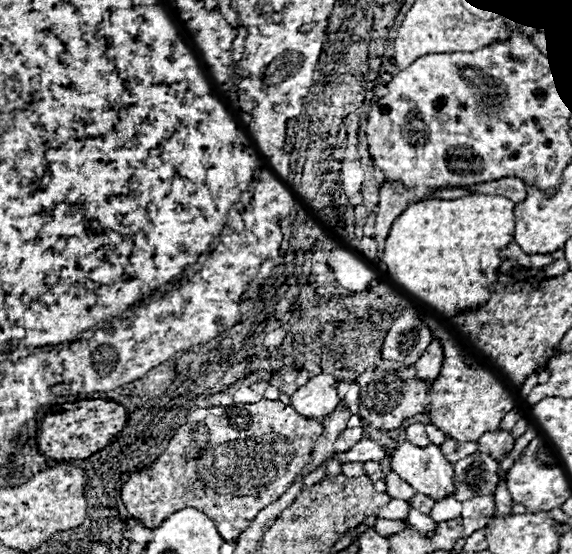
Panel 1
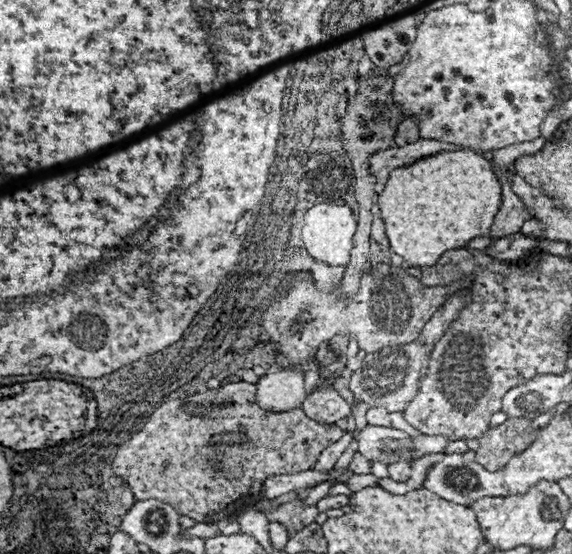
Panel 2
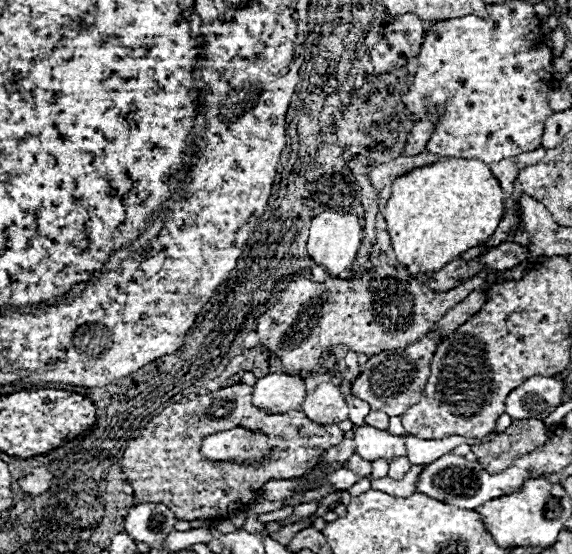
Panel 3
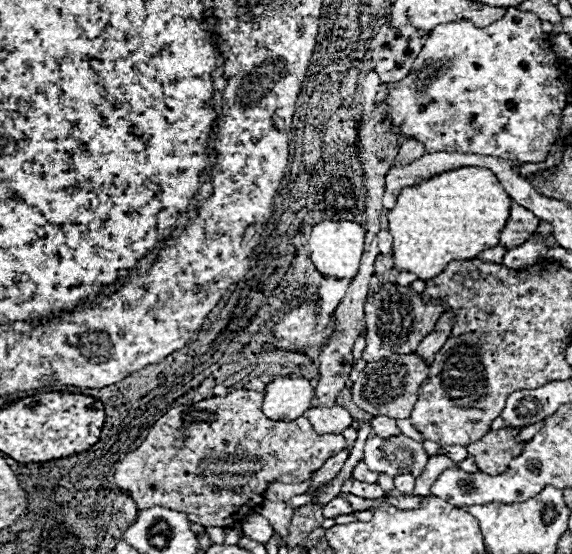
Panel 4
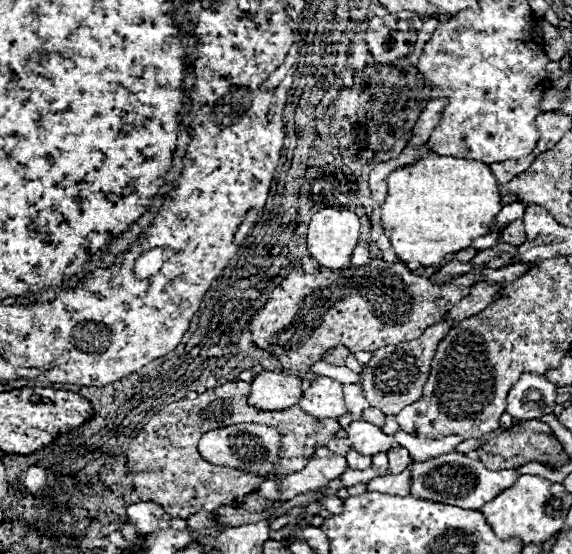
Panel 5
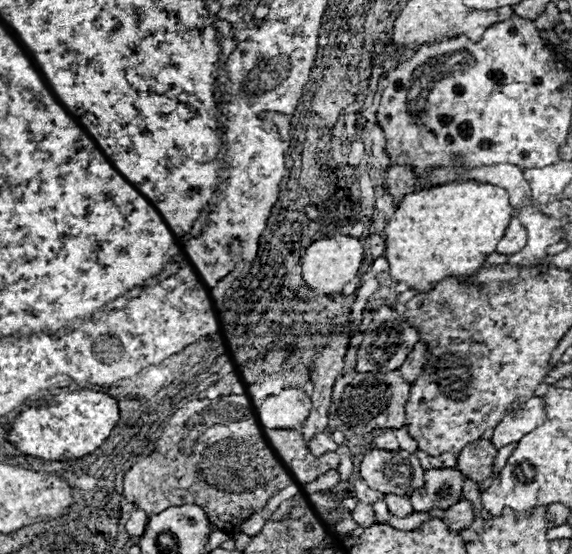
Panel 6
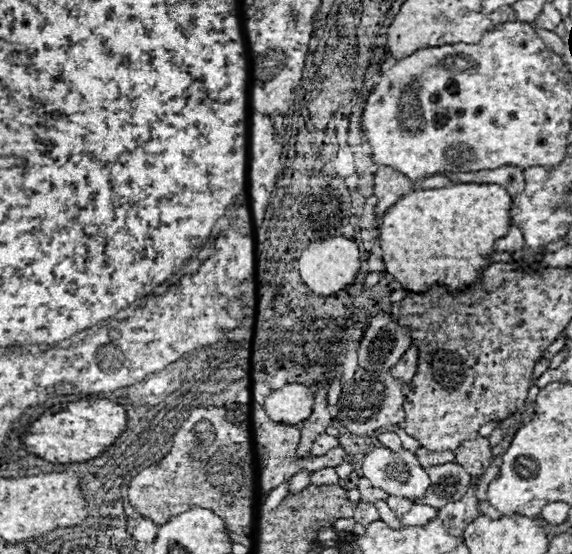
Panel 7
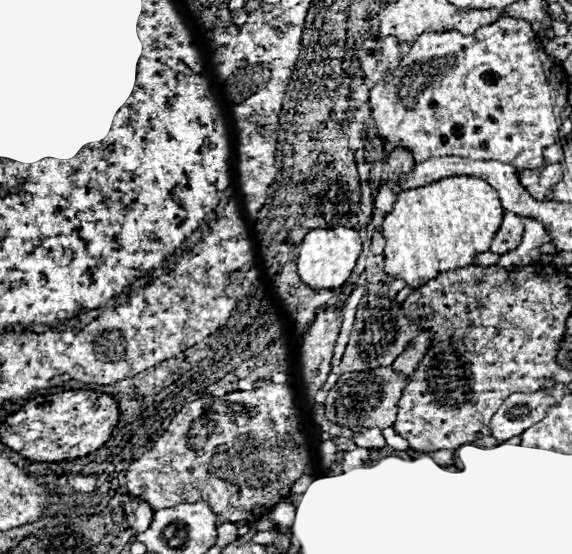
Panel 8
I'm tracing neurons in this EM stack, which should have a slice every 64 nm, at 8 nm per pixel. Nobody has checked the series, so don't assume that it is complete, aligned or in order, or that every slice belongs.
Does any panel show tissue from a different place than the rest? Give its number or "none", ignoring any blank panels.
none

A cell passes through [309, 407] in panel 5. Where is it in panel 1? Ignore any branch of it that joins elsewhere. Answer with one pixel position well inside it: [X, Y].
[347, 439]

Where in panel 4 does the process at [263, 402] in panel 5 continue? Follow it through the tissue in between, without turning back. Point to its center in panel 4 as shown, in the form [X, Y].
[286, 399]

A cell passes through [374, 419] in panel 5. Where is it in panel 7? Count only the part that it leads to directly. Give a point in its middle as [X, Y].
[391, 441]

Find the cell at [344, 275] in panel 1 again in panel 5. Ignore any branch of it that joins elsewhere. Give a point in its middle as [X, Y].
[333, 234]

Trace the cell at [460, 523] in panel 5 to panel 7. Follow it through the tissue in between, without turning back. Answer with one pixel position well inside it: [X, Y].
[386, 549]

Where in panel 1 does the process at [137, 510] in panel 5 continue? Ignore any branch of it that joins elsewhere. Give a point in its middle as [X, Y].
[183, 551]

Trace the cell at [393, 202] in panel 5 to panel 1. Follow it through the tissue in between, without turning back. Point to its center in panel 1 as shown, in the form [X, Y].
[444, 257]

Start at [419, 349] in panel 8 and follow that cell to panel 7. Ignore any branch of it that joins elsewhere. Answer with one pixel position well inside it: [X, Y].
[405, 370]

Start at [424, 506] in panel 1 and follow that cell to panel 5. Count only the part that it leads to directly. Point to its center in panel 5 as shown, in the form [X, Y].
[399, 459]

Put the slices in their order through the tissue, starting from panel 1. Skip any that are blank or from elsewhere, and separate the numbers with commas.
1, 7, 6, 8, 4, 2, 3, 5

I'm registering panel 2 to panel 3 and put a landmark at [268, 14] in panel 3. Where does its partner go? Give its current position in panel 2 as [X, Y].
[275, 29]

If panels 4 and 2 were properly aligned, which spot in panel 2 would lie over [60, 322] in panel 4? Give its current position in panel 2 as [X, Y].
[53, 308]

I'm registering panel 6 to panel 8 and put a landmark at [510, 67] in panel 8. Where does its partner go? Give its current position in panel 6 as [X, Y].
[517, 65]

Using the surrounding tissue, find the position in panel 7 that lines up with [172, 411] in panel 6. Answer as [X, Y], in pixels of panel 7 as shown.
[174, 416]

